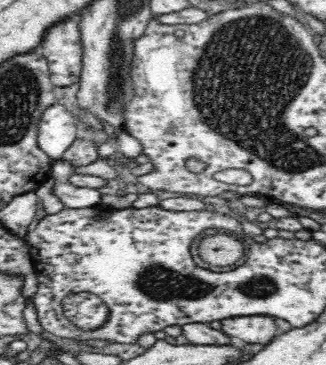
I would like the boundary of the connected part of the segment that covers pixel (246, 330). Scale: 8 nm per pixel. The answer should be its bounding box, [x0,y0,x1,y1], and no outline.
[221,314,279,345]

